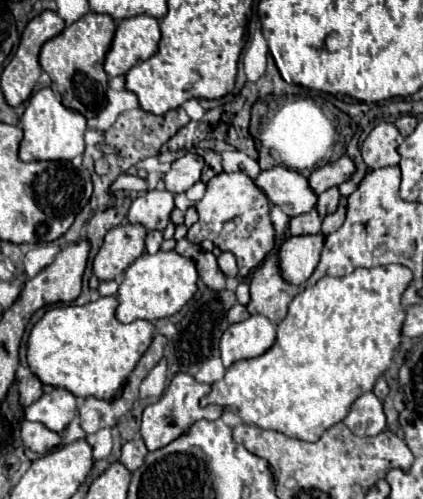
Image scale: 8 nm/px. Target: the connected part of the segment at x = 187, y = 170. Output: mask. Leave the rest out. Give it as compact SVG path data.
M186 153L178 161L172 163L172 169L164 175L166 189L170 193L184 193L196 181L200 181L200 173L204 167L204 159L196 153Z

